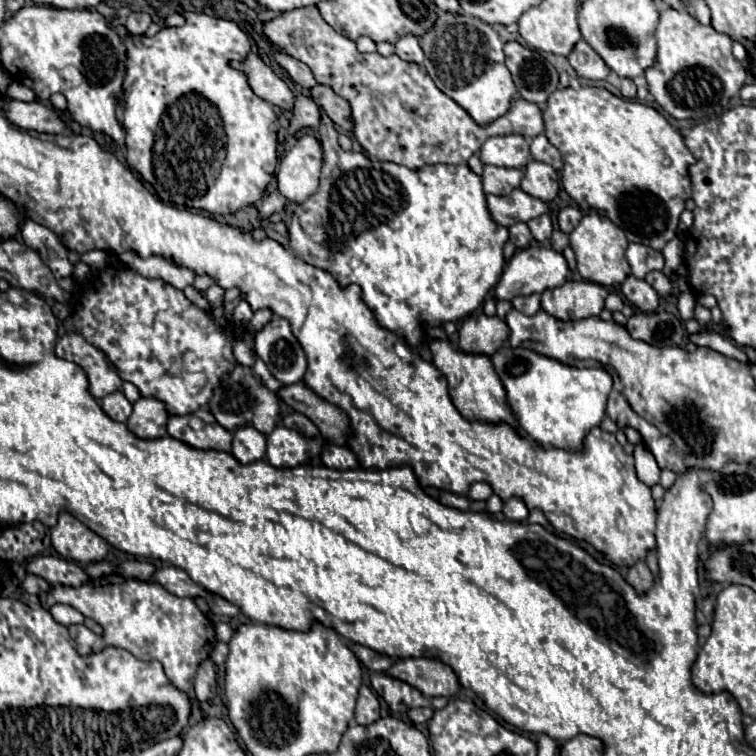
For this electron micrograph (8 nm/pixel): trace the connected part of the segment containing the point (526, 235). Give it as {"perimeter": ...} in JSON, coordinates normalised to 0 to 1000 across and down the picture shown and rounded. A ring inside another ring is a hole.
{"perimeter":[[[693,294],[680,296],[672,304],[675,304],[675,320],[680,320],[685,328],[696,328],[704,320],[704,310]]]}

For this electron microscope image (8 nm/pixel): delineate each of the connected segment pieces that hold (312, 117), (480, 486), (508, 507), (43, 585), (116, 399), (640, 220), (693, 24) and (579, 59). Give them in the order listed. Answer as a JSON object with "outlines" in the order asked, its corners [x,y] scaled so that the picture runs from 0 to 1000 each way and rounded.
{"outlines":[[[[394,127],[381,180],[389,180],[397,169],[421,169],[421,164],[423,164],[423,143],[413,135],[410,127]]],[[[630,638],[630,640],[622,646],[619,659],[622,659],[622,661],[646,661],[648,653],[651,653],[648,640],[643,640],[643,638]]],[[[675,659],[667,667],[664,677],[667,677],[667,683],[672,688],[680,688],[680,690],[693,690],[698,685],[698,672],[696,672],[696,667],[688,659]]],[[[37,759],[34,767],[32,767],[32,778],[40,783],[40,786],[53,786],[53,783],[63,783],[66,772],[53,765],[53,762],[45,762],[45,759]]],[[[159,516],[138,524],[138,526],[132,529],[132,537],[135,537],[135,542],[138,542],[148,556],[153,556],[153,558],[167,558],[169,550],[175,548],[175,534],[167,529],[164,519],[159,519]]],[[[770,114],[767,119],[733,119],[717,143],[717,156],[722,183],[743,204],[746,220],[741,225],[741,241],[757,265],[772,267],[778,275],[799,283],[825,304],[831,320],[876,331],[878,323],[894,312],[905,267],[915,257],[910,217],[918,217],[921,209],[910,201],[910,196],[905,196],[902,180],[881,161],[876,151],[870,151],[862,140],[823,132],[807,124],[802,116]]],[[[878,13],[868,34],[868,82],[854,90],[852,103],[865,132],[897,159],[942,159],[966,143],[966,130],[976,124],[987,106],[987,90],[968,74],[968,50],[931,34],[910,16]]],[[[767,53],[762,58],[762,63],[751,74],[751,79],[767,103],[799,106],[807,98],[807,90],[799,85],[799,79],[772,53]]]]}

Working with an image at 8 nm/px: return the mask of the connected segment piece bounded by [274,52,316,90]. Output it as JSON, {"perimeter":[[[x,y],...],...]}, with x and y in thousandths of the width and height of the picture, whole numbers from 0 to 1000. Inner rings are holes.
{"perimeter":[[[362,69],[362,79],[381,95],[381,101],[392,108],[392,111],[397,111],[399,116],[413,116],[415,111],[418,111],[418,106],[415,106],[415,101],[413,101],[413,95],[410,95],[410,90],[402,85],[402,82],[397,82],[397,79],[389,79],[386,74],[381,74],[378,69]]]}

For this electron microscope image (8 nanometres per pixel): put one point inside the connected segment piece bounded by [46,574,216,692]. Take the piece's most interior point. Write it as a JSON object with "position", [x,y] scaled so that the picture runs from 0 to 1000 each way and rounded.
{"position":[190,817]}

